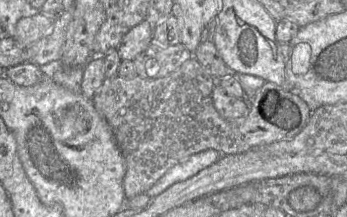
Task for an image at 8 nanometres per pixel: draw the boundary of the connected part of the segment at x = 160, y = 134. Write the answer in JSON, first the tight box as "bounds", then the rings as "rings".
{"bounds":[92,56,312,200],"rings":[[[193,56],[178,69],[161,78],[123,78],[116,75],[105,78],[92,101],[115,136],[126,165],[123,189],[126,200],[146,193],[171,167],[198,152],[214,149],[222,155],[238,154],[272,142],[291,139],[306,126],[312,110],[297,94],[265,81],[250,98],[247,116],[234,120],[224,119],[216,110],[212,93],[217,80],[209,75]]]}

